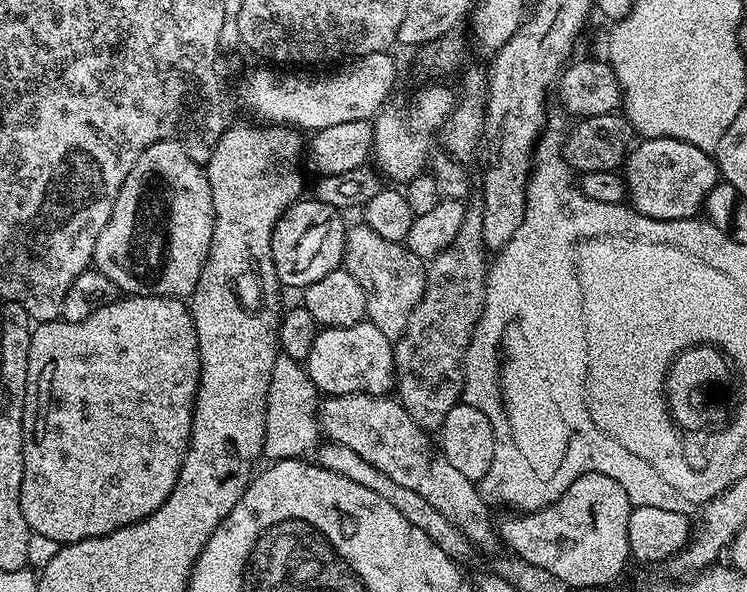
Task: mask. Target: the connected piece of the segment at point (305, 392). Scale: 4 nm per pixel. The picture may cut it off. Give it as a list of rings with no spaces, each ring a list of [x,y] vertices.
[[[283,354],[277,355],[267,388],[266,426],[264,427],[263,457],[270,462],[301,459],[317,445],[316,413],[320,392],[308,377],[303,365]]]

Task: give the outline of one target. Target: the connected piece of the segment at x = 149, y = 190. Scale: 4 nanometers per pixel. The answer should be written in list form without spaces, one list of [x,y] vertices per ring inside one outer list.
[[[163,140],[149,146],[134,162],[130,174],[126,174],[114,210],[102,234],[98,234],[94,267],[106,274],[106,278],[117,284],[124,294],[191,297],[210,254],[215,225],[214,198],[210,194],[207,171],[190,158],[188,149],[179,140]]]

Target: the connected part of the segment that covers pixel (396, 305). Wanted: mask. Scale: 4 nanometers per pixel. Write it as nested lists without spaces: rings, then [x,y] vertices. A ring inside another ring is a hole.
[[[357,224],[357,228],[347,229],[342,267],[366,294],[367,323],[378,326],[388,340],[395,342],[404,333],[410,314],[424,293],[426,264],[403,243],[386,242],[386,238],[374,234],[367,224]]]

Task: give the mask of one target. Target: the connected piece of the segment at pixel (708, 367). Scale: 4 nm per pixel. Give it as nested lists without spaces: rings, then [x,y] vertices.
[[[709,343],[697,344],[691,348],[685,348],[675,360],[668,366],[668,374],[664,378],[664,398],[668,405],[668,415],[681,429],[689,428],[696,432],[707,424],[712,424],[720,416],[720,407],[728,396],[728,370],[730,364],[725,354],[719,347]]]

